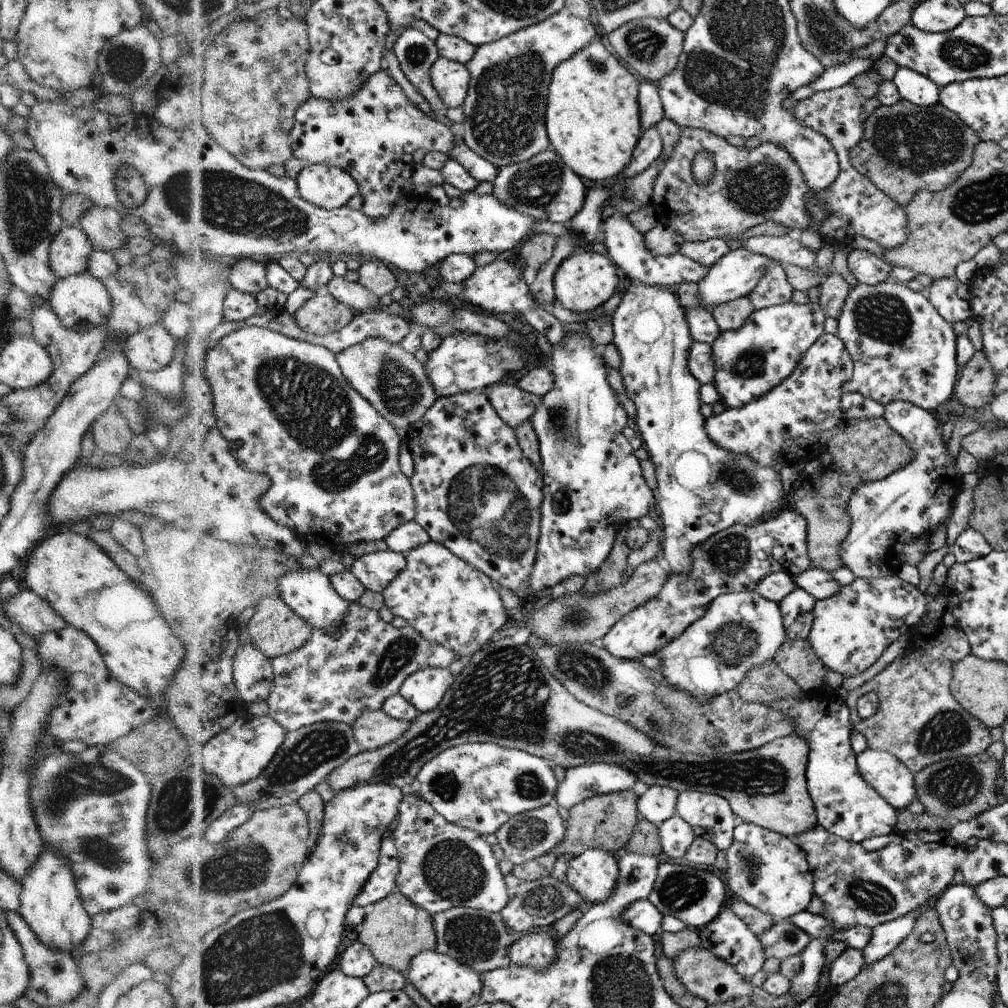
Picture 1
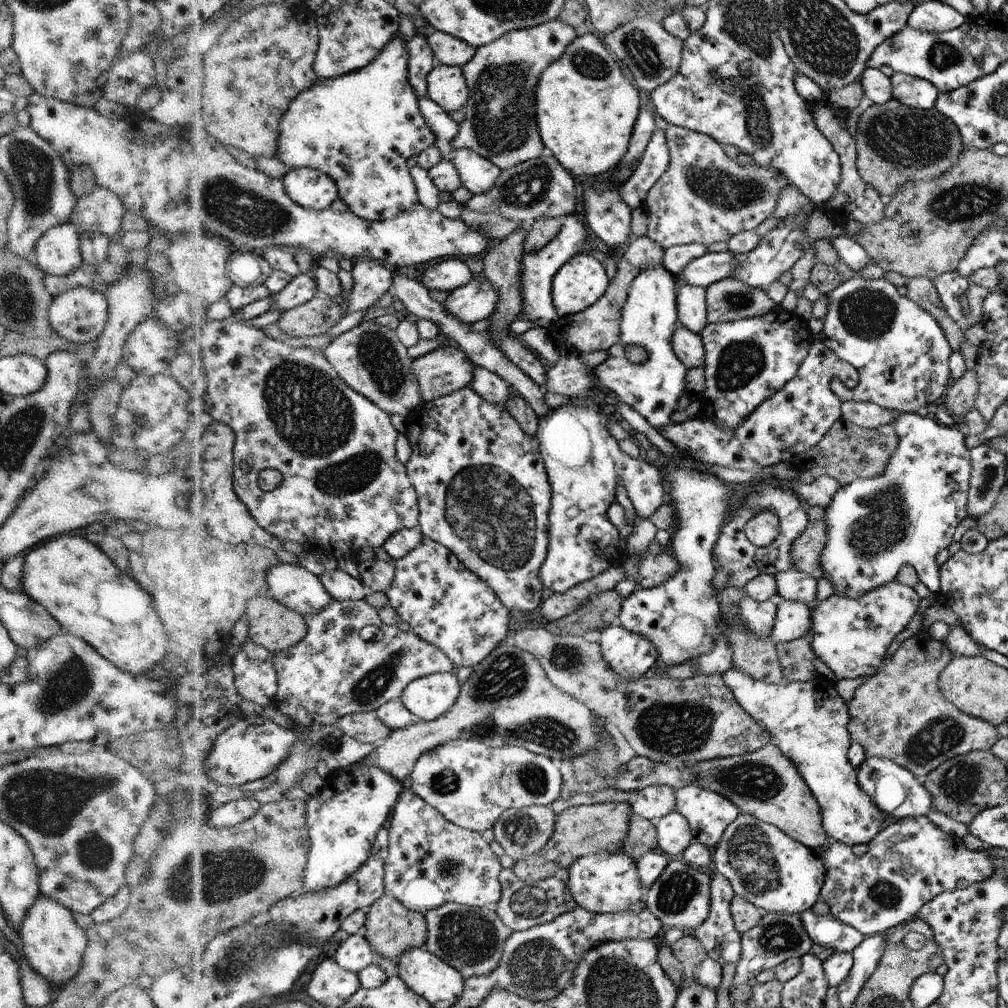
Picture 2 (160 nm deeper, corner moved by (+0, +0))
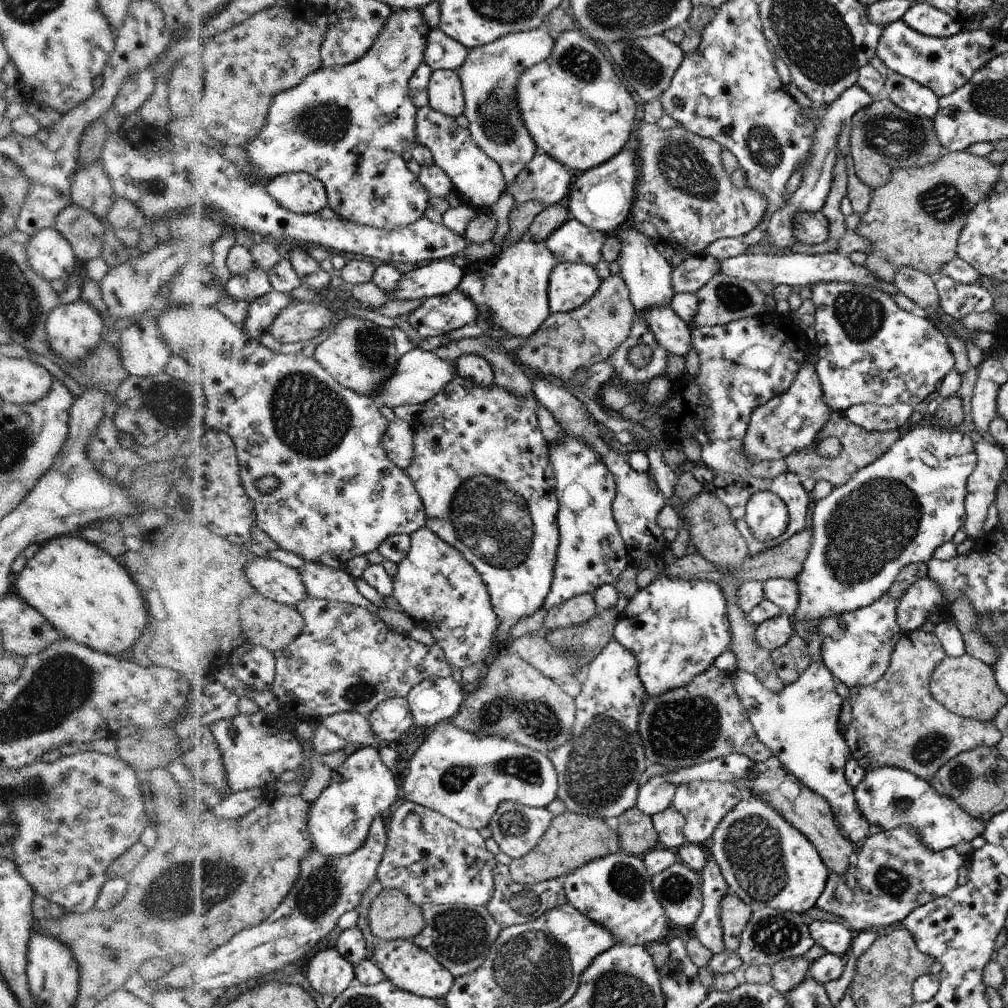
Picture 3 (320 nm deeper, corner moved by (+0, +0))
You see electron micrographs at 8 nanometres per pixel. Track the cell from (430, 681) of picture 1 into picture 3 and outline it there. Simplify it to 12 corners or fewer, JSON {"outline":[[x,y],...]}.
{"outline":[[438,676],[408,696],[415,724],[434,728],[456,717],[466,687]]}

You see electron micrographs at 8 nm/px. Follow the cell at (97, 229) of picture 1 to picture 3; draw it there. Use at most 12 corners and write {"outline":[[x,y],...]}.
{"outline":[[102,159],[78,167],[72,203],[105,218],[117,198]]}

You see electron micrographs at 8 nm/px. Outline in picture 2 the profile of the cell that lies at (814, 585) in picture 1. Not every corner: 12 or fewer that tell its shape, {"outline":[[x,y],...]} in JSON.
{"outline":[[795,569],[775,575],[777,601],[811,607],[818,580]]}

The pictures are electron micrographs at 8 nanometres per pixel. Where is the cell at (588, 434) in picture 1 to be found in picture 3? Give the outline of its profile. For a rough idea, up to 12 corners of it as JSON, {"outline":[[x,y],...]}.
{"outline":[[584,440],[549,446],[559,606],[631,566],[612,472]]}

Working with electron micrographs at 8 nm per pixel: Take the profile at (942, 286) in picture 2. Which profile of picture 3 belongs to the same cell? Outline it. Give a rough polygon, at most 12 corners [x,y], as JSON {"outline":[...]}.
{"outline":[[935,277],[941,310],[958,322],[993,310],[993,294],[978,284]]}

